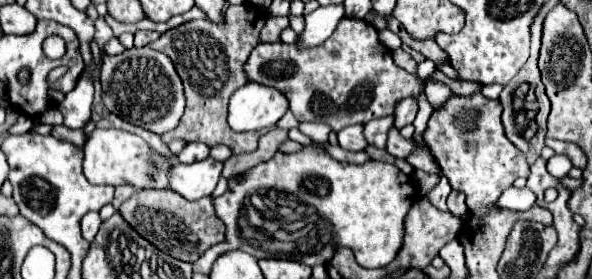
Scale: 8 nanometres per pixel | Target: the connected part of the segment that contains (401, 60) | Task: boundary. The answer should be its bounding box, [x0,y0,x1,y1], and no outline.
[393,50,417,74]

